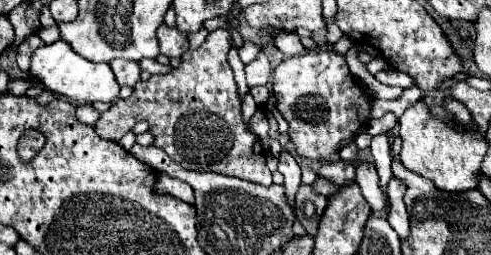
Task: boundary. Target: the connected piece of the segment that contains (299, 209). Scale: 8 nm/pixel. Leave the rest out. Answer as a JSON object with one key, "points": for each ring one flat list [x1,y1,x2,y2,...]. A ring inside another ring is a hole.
{"points":[[301,185,295,197,295,215,301,221,301,225,307,229,307,233,313,237,317,233,317,225,321,221,321,215,327,207,327,197,317,195,311,185]]}

